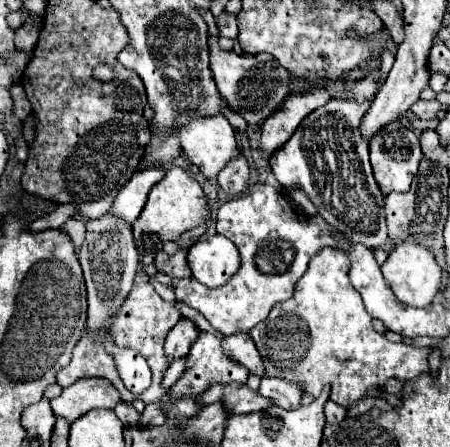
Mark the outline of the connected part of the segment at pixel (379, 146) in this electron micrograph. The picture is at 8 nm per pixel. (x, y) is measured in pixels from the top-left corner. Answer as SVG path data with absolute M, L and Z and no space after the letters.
M395 121L381 129L373 141L371 141L371 165L375 173L375 181L383 195L389 195L391 191L407 191L411 187L411 181L419 169L423 153L419 147L419 137L413 133L411 127L403 125L403 121Z

